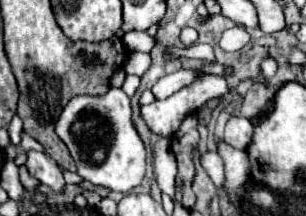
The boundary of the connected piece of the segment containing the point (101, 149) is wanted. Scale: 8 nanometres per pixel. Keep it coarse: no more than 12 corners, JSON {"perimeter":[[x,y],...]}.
{"perimeter":[[73,97],[55,123],[77,173],[129,193],[145,145],[129,97]]}

